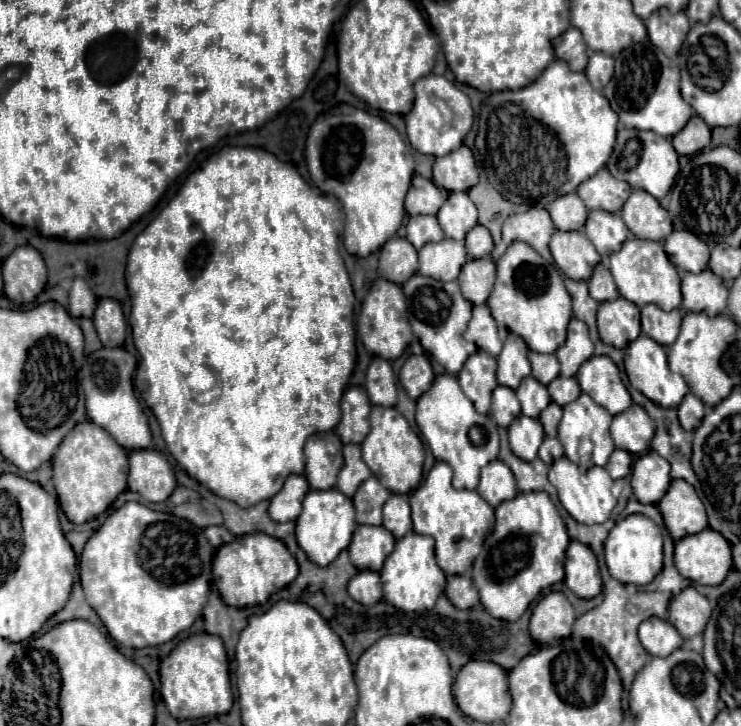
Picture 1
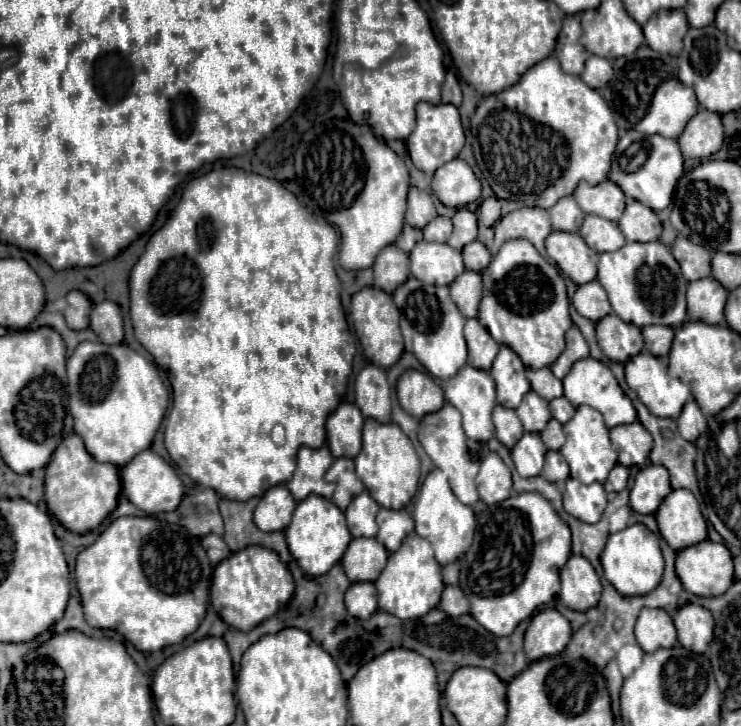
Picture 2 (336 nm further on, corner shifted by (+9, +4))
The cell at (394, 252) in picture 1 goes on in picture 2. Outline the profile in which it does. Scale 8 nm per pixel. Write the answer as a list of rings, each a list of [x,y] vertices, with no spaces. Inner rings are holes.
[[[396,245],[384,247],[374,261],[374,285],[384,289],[386,293],[394,293],[398,285],[402,285],[408,275],[408,253],[398,249]]]

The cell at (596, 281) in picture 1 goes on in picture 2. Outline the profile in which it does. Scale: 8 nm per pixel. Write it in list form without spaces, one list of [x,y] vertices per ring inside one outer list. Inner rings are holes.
[[[594,279],[590,283],[584,283],[576,289],[572,303],[576,307],[576,311],[582,317],[588,317],[590,321],[598,321],[600,317],[608,315],[612,311],[608,295],[604,291],[604,287]]]

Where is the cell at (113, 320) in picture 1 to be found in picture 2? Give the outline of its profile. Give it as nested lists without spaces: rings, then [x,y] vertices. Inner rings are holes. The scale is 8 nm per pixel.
[[[102,301],[92,307],[90,313],[90,329],[98,335],[100,341],[106,345],[122,343],[124,337],[124,325],[120,307],[114,301]]]

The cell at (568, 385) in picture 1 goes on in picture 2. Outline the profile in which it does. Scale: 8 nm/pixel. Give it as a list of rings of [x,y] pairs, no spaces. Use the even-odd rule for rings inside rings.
[[[556,397],[556,399],[552,399],[552,401],[548,403],[548,407],[550,407],[552,417],[558,419],[560,423],[568,421],[568,419],[572,417],[572,413],[574,413],[574,407],[570,405],[570,401],[568,401],[566,397]]]

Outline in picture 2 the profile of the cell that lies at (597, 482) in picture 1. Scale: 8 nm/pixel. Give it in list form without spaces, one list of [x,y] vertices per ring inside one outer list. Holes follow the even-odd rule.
[[[568,477],[564,481],[562,499],[564,499],[564,509],[584,523],[600,521],[602,511],[608,503],[602,483],[584,485],[574,477]]]

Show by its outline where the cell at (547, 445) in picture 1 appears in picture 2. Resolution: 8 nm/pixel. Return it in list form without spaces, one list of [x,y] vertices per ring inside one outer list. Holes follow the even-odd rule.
[[[548,451],[546,453],[546,461],[544,461],[544,469],[540,473],[544,479],[548,481],[564,481],[568,479],[570,471],[568,471],[568,463],[566,459],[558,453],[558,451]]]

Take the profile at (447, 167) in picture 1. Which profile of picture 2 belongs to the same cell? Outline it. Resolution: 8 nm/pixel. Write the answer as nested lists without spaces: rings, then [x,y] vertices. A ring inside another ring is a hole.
[[[456,157],[436,169],[432,191],[446,207],[458,209],[480,197],[480,181],[470,165]]]

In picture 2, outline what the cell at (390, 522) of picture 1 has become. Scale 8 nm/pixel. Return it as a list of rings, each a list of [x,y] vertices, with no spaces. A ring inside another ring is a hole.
[[[382,507],[378,517],[376,517],[376,523],[380,527],[376,539],[388,549],[398,549],[400,547],[400,541],[404,541],[404,537],[408,533],[414,531],[414,521],[410,517],[410,513],[406,509],[386,509]]]

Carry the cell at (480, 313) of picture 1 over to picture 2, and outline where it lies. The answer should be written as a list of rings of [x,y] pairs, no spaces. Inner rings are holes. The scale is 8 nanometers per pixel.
[[[466,319],[464,337],[468,343],[468,363],[476,365],[478,369],[488,371],[492,367],[492,361],[494,361],[500,345],[492,339],[492,335],[486,331],[486,327],[480,325],[478,319]]]

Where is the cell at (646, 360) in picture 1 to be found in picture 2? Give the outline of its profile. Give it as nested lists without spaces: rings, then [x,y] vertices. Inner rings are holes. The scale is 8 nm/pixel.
[[[640,351],[638,355],[634,355],[626,361],[626,383],[638,395],[638,399],[648,407],[648,411],[658,417],[676,419],[680,415],[680,409],[684,407],[684,403],[690,399],[688,385],[684,385],[680,379],[670,377],[666,363],[648,351]]]

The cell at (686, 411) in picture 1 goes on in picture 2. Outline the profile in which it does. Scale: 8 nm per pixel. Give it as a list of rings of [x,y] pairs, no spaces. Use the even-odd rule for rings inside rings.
[[[690,399],[684,405],[684,409],[676,421],[678,421],[678,431],[686,441],[696,441],[706,431],[706,417],[702,415],[702,411],[694,399]]]

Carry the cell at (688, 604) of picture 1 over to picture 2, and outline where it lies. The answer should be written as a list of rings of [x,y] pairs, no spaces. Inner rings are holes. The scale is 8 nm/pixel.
[[[686,603],[676,611],[674,627],[678,631],[678,641],[686,649],[692,649],[692,653],[704,653],[712,641],[714,617],[702,605]]]

